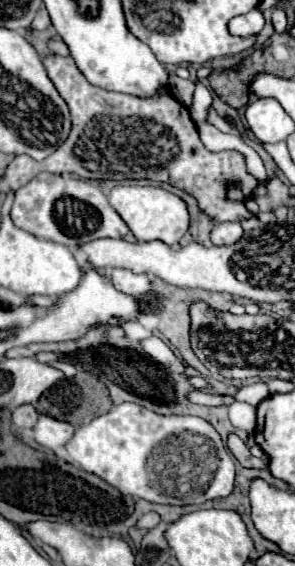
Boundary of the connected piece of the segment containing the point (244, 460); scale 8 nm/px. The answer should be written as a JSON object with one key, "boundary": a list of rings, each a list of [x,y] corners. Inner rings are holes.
{"boundary":[[[231,433],[231,435],[227,437],[227,449],[229,449],[229,451],[239,459],[239,463],[245,465],[245,467],[255,467],[255,469],[267,467],[259,457],[253,457],[253,455],[251,455],[247,443],[241,441],[235,433]]]}

